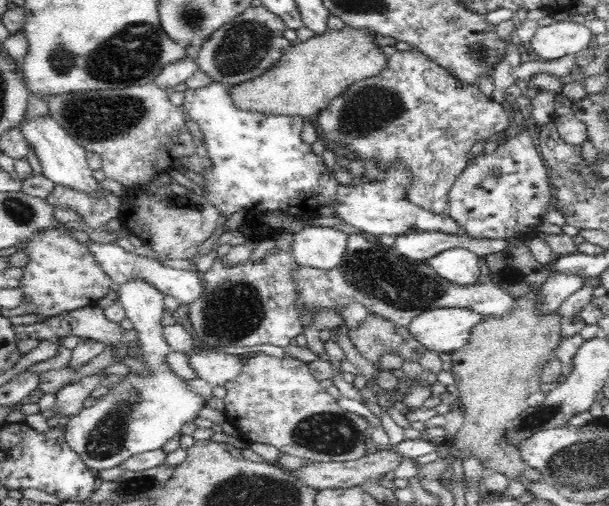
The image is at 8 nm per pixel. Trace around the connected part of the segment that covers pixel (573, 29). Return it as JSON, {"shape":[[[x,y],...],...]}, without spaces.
{"shape":[[[559,20],[538,27],[530,43],[533,52],[540,56],[541,61],[545,61],[579,54],[588,47],[592,35],[588,23]]]}

